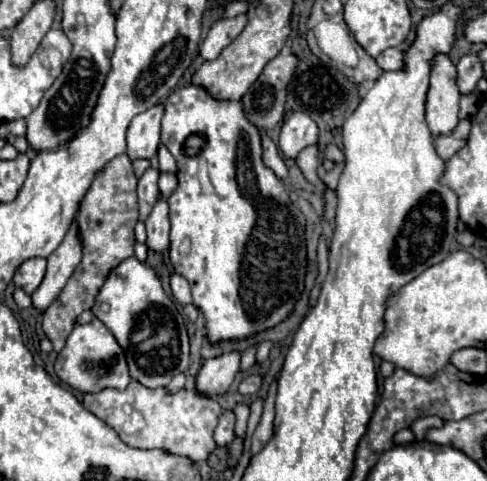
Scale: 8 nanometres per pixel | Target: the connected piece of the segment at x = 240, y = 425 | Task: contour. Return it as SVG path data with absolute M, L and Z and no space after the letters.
M237 404L234 409L234 414L236 418L235 434L238 435L238 437L244 438L250 416L250 407L246 404Z

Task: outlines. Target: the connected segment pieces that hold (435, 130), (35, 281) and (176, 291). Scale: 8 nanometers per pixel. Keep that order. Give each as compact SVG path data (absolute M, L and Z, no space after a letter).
M436 53L432 59L430 87L426 97L426 123L432 135L446 135L458 123L458 99L456 89L456 65L444 53Z
M28 259L22 263L22 267L14 275L14 285L24 289L28 295L32 295L46 273L46 259Z
M174 273L174 275L172 275L170 287L172 287L172 295L176 297L176 301L178 301L180 305L188 305L188 303L192 303L190 285L188 285L188 281L186 281L180 273Z

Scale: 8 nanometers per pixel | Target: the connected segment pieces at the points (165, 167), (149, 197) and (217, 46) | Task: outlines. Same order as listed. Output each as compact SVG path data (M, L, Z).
M160 145L158 147L158 163L160 163L160 171L168 171L168 173L176 173L176 161L172 157L172 153Z
M148 167L148 169L146 169L146 173L144 173L144 175L140 177L140 181L138 181L140 221L144 221L144 219L150 215L150 211L152 211L152 207L154 207L156 199L160 197L160 191L158 191L158 175L160 175L160 171L158 171L158 169Z
M238 15L234 19L224 19L224 21L216 21L210 27L208 37L204 39L202 47L200 47L200 55L206 61L216 59L224 47L228 47L228 43L232 43L244 29L246 25L246 15Z

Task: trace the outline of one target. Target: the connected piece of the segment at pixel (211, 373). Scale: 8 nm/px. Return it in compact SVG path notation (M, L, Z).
M230 351L218 357L212 357L204 363L196 375L196 389L200 395L216 395L230 389L236 373L240 371L242 351Z

